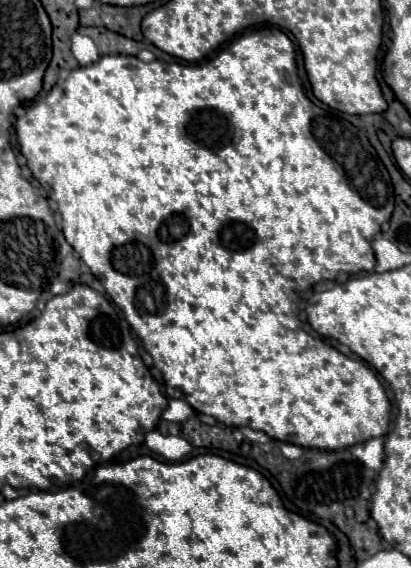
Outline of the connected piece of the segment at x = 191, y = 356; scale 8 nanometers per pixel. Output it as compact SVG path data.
M258 26L240 34L214 60L204 64L166 64L158 60L142 62L136 56L102 56L90 66L72 70L42 102L26 110L16 122L16 136L20 154L26 158L32 176L44 178L50 188L50 198L54 198L56 210L62 216L66 242L124 312L124 318L160 370L168 398L184 400L196 412L208 414L226 426L248 426L274 440L304 448L340 450L384 436L390 422L390 400L374 372L360 360L340 354L336 348L324 344L322 338L314 338L302 330L296 291L324 280L336 280L340 272L372 272L376 266L372 240L392 216L394 190L384 164L356 120L356 116L312 104L296 78L292 40L276 26Z

